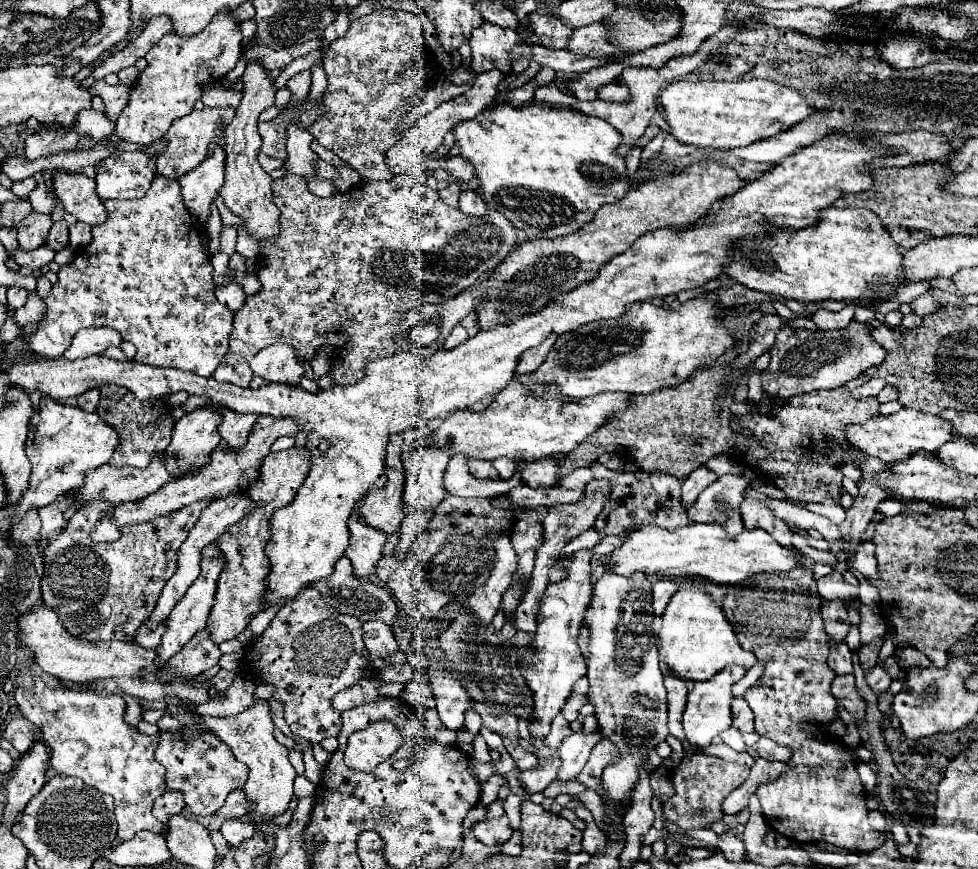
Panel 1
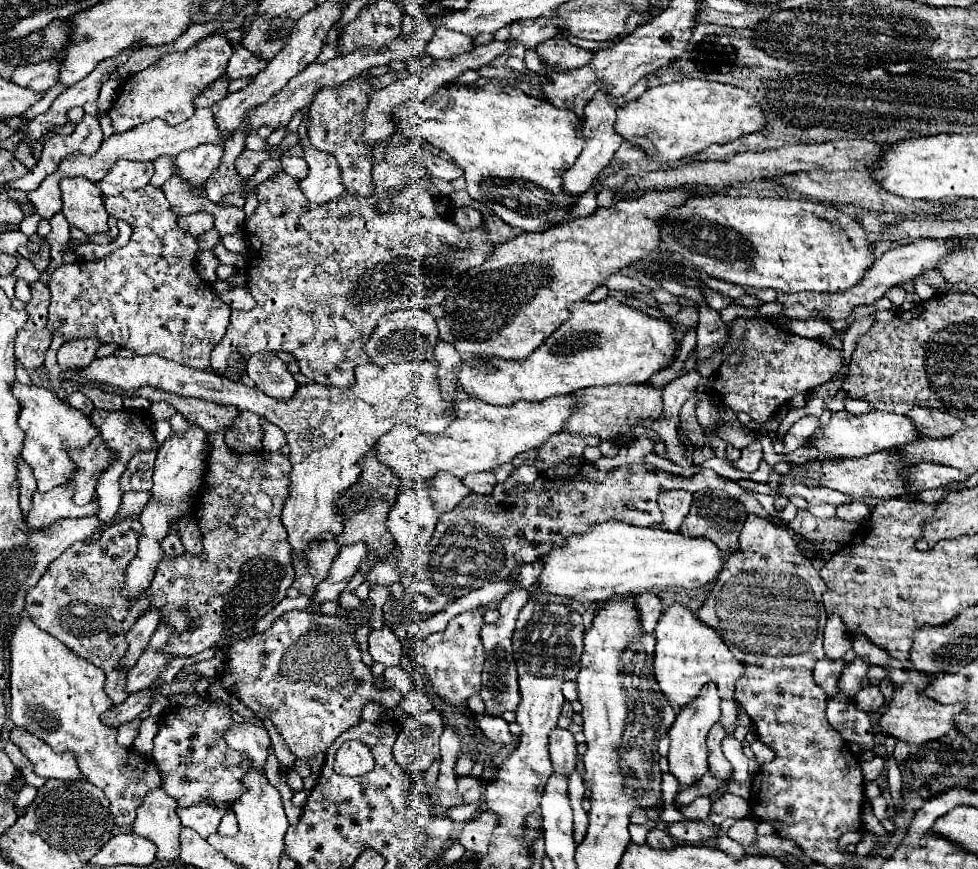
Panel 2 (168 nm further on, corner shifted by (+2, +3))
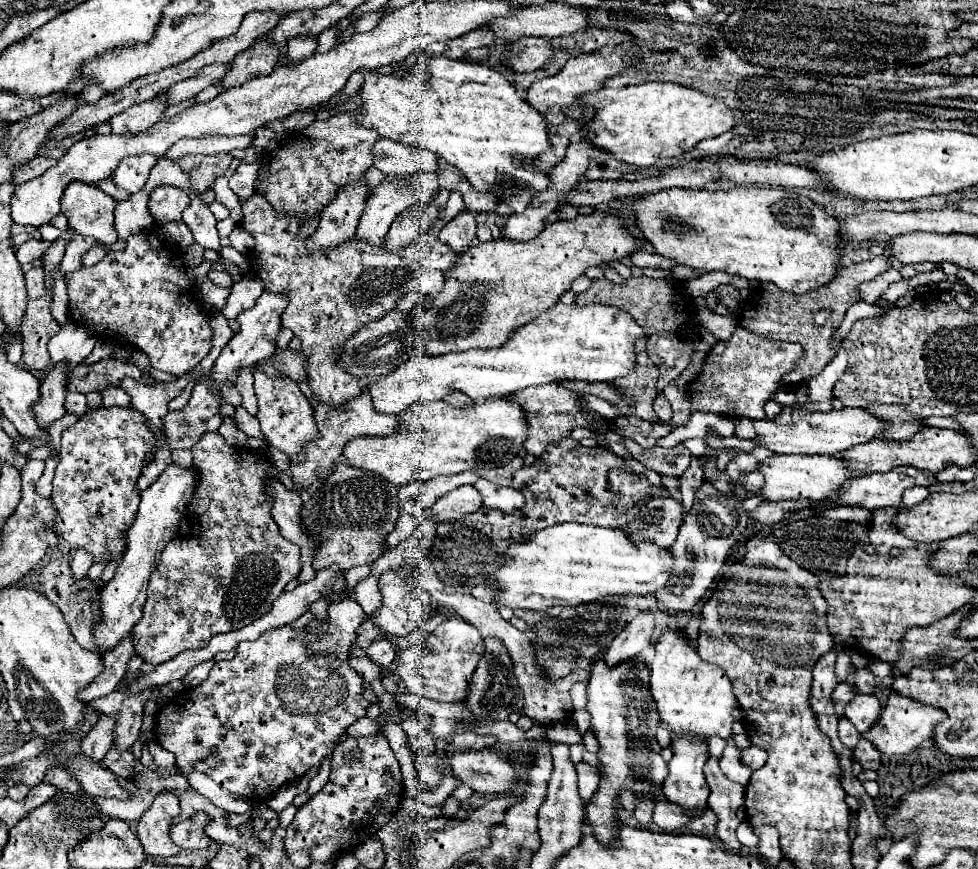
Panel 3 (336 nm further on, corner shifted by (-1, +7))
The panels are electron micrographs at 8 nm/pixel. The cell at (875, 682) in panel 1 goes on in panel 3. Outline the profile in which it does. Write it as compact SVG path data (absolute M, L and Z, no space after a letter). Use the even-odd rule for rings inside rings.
M858 693L846 707L846 717L854 723L854 727L864 733L868 731L876 719L880 717L880 711L882 711L882 705L880 705L880 699L876 695L866 695L866 693Z

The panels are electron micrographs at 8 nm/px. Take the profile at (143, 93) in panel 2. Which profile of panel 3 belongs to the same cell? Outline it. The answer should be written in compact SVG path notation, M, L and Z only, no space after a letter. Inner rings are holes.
M160 93L154 99L136 103L132 107L124 109L120 115L114 115L110 119L112 131L114 133L138 133L138 131L144 131L144 129L152 127L154 123L158 123L164 117L166 107L168 107L166 93Z

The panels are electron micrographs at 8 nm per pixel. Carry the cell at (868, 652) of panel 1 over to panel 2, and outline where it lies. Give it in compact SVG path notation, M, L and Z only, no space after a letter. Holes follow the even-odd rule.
M859 657L853 663L845 665L843 675L841 675L839 683L837 683L839 691L845 697L851 699L861 687L867 687L869 685L869 681L867 681L867 669L869 669L869 665L863 659L859 659Z

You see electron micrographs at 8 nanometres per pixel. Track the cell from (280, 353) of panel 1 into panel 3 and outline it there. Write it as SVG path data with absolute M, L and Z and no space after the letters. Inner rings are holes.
M260 363L252 367L252 373L254 373L254 389L258 395L258 421L260 421L262 433L268 439L268 445L284 451L286 455L298 455L304 443L318 437L310 401L302 395L302 391L298 389L298 383L286 375L270 377L262 371Z

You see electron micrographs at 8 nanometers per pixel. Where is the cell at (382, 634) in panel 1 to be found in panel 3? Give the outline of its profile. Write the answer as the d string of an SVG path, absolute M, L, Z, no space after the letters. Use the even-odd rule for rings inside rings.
M386 637L376 639L376 641L366 649L366 653L368 653L368 657L370 657L374 663L378 663L378 665L382 665L382 667L392 665L394 659L396 659L396 649L394 649L392 641L386 639Z

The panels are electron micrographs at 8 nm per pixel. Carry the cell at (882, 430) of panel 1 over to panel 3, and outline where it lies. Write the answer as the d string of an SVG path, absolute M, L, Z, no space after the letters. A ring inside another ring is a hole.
M844 407L840 411L828 411L828 413L804 413L804 411L792 411L792 423L790 425L778 425L772 419L754 421L756 427L756 439L760 439L762 445L766 445L774 453L800 453L800 455L838 455L846 451L848 447L868 443L884 433L888 423L884 419L878 419L870 415L866 409L850 409Z

